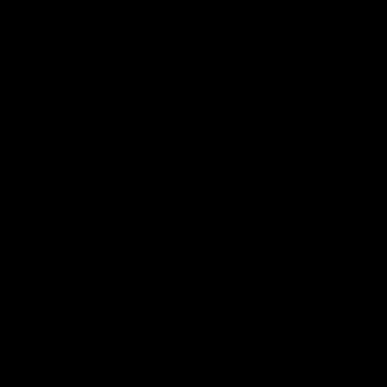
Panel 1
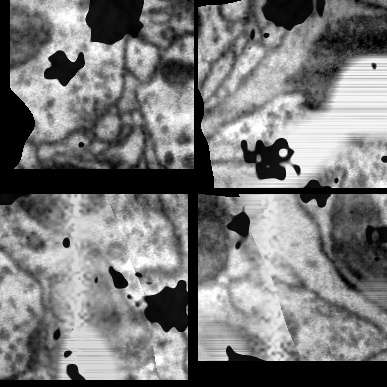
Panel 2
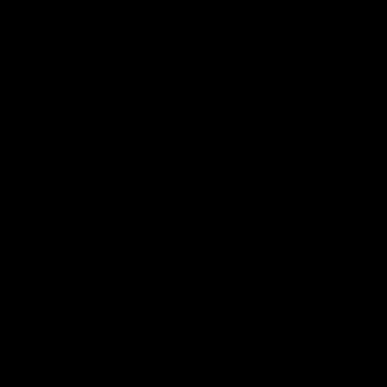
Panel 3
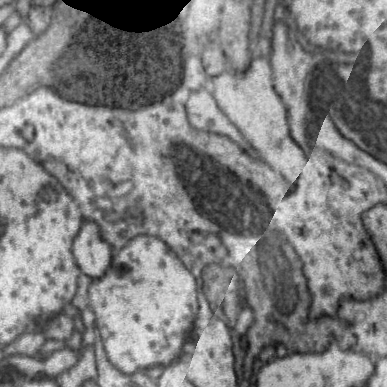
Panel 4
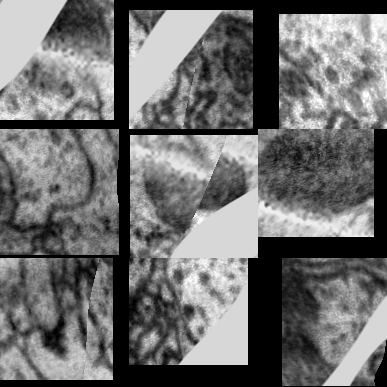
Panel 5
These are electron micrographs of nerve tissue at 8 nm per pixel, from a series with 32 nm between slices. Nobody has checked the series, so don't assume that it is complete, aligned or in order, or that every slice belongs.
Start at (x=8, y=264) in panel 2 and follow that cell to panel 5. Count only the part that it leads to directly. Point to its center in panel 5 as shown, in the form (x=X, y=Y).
(x=217, y=276)

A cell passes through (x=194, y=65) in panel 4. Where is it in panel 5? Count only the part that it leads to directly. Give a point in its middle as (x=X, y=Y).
(x=3, y=331)

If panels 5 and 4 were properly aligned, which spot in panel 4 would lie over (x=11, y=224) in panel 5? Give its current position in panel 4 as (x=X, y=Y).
(x=305, y=319)

